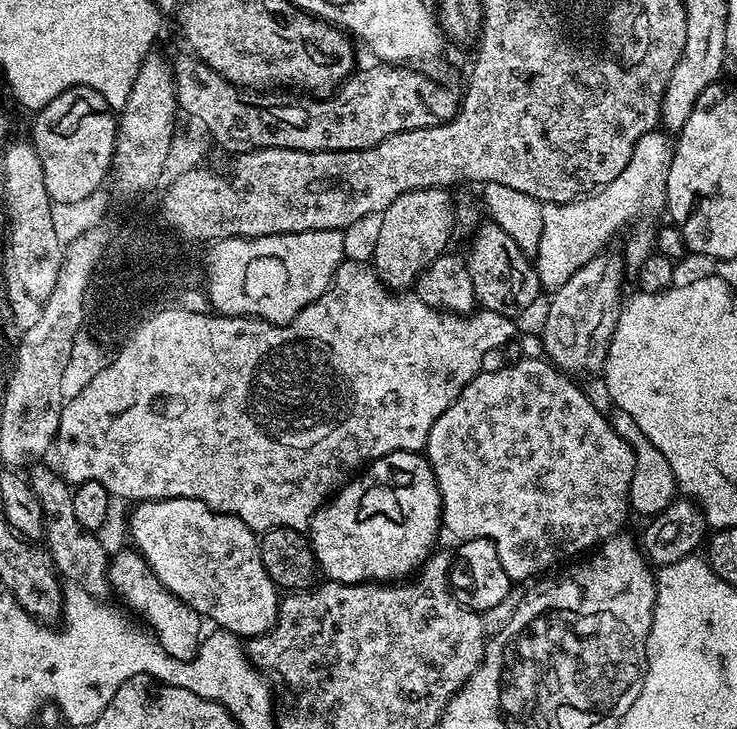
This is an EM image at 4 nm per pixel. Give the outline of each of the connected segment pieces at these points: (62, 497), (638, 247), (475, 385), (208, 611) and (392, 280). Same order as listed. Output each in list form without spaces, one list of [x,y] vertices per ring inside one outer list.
[[[36,462],[27,469],[26,479],[31,484],[34,494],[40,503],[40,513],[44,515],[44,538],[46,551],[52,556],[56,571],[69,585],[86,590],[86,594],[104,598],[110,592],[108,583],[108,563],[110,556],[102,548],[95,531],[88,531],[78,524],[74,514],[73,489],[67,480],[57,476],[46,465]]]
[[[657,130],[642,134],[634,146],[634,154],[630,154],[630,162],[626,162],[626,170],[614,178],[614,182],[607,184],[605,188],[590,196],[581,196],[578,200],[571,200],[565,204],[546,204],[542,210],[542,236],[538,243],[538,250],[534,257],[534,267],[536,277],[540,280],[541,289],[555,290],[563,286],[566,278],[570,278],[590,258],[594,258],[599,252],[605,251],[612,240],[615,232],[620,232],[631,220],[640,219],[636,224],[636,229],[632,232],[632,237],[628,240],[628,252],[626,251],[626,264],[629,269],[638,270],[642,262],[646,262],[648,256],[653,255],[652,239],[656,232],[652,229],[652,211],[655,208],[663,209],[666,204],[666,197],[670,187],[668,179],[668,167],[672,161],[673,145],[669,137],[663,131]]]
[[[527,359],[516,360],[513,364],[506,365],[505,368],[494,369],[493,372],[488,372],[489,370],[477,372],[472,381],[458,394],[456,401],[440,415],[438,422],[434,422],[428,435],[426,449],[428,464],[434,470],[434,478],[438,482],[442,524],[447,535],[449,532],[450,535],[457,536],[457,541],[460,542],[474,539],[490,541],[498,550],[502,570],[506,570],[508,579],[512,582],[528,579],[531,581],[557,566],[595,549],[604,541],[609,540],[611,536],[617,535],[623,529],[620,527],[623,526],[624,519],[628,514],[630,515],[628,491],[634,475],[635,464],[635,454],[632,453],[632,448],[611,428],[609,417],[590,404],[583,387],[572,381],[575,379],[569,378],[547,359]]]
[[[194,498],[146,500],[133,508],[127,517],[131,547],[149,564],[150,570],[168,592],[189,604],[205,621],[213,620],[217,629],[232,632],[241,638],[262,636],[274,627],[281,597],[276,583],[266,574],[266,566],[262,566],[257,533],[246,526],[246,522],[228,512],[215,512],[206,506],[206,502]]]
[[[419,188],[413,192],[403,192],[398,194],[398,198],[394,198],[394,202],[390,202],[390,206],[386,206],[386,210],[379,213],[378,221],[380,220],[380,229],[376,232],[376,245],[372,248],[372,257],[370,257],[371,263],[376,269],[376,273],[380,276],[382,281],[389,290],[408,290],[415,285],[416,280],[424,271],[430,266],[430,262],[434,262],[434,258],[445,255],[449,251],[448,243],[452,240],[452,224],[457,223],[456,208],[454,203],[452,204],[451,191],[445,190],[444,188]]]

